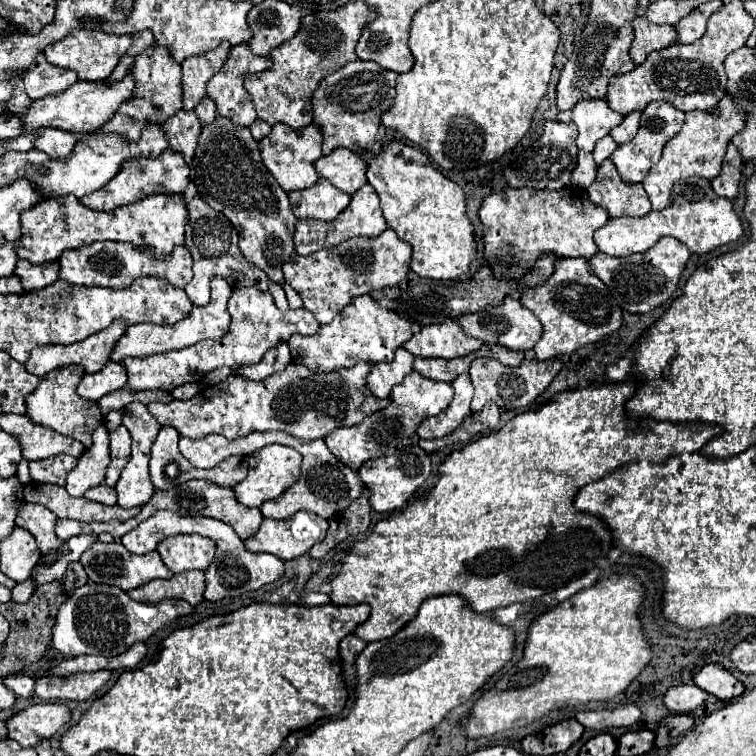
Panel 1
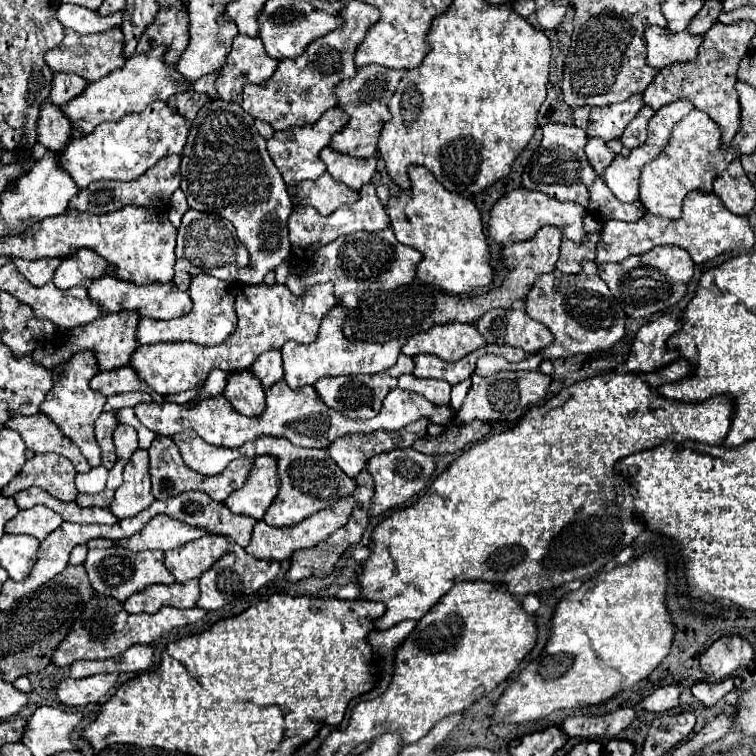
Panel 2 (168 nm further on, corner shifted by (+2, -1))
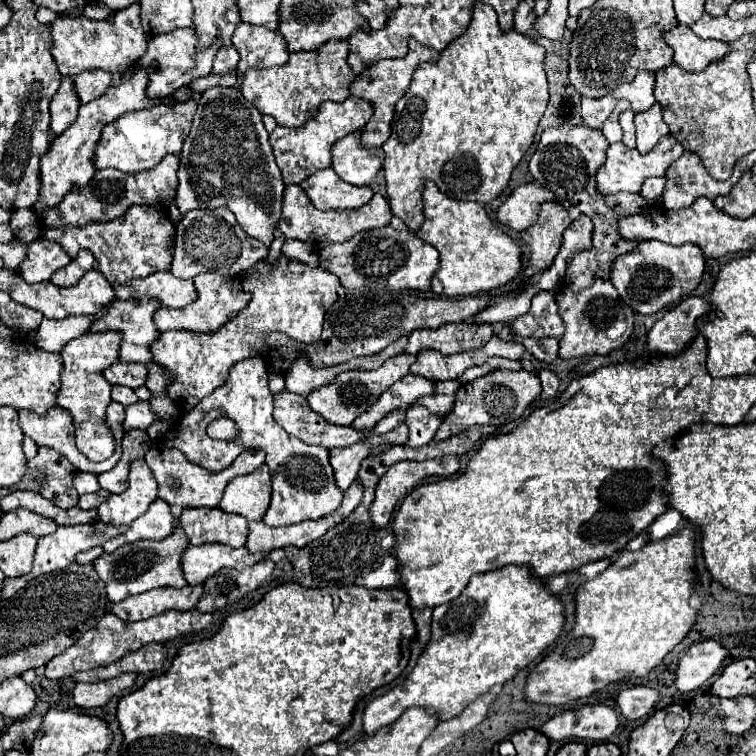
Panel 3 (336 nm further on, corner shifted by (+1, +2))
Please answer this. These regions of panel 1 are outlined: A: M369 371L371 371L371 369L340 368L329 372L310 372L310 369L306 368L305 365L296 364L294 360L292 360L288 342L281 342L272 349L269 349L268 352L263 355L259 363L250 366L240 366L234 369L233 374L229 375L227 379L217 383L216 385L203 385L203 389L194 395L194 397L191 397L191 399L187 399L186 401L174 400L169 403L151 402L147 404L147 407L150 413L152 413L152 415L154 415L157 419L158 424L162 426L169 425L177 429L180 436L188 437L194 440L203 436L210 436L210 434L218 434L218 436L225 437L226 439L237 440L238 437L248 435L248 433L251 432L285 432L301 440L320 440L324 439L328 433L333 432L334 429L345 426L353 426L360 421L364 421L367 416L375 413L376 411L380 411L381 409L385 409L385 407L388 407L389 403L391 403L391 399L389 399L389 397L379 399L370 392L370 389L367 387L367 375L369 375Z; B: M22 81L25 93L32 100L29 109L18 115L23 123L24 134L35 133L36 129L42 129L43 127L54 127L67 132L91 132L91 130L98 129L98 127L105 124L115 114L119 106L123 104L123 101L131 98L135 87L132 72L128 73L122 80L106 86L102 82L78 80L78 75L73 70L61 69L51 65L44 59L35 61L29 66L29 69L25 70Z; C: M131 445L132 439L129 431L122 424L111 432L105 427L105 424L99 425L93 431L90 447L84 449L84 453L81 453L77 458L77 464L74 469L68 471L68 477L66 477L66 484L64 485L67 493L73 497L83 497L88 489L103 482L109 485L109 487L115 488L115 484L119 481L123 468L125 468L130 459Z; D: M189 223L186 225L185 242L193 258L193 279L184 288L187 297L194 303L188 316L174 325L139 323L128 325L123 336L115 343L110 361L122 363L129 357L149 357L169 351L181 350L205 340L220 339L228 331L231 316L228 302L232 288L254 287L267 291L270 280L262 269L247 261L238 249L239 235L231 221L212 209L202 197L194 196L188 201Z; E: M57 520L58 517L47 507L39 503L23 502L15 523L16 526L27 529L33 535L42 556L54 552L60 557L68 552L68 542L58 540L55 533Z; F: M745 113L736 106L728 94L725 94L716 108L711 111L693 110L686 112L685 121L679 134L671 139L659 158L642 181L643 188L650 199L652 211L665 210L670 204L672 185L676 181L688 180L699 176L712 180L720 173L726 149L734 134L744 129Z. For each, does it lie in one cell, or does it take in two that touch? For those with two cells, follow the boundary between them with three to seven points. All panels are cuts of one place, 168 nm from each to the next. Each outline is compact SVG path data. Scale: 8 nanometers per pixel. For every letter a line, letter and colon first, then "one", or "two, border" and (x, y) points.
A: two, border (292, 360), (281, 370), (273, 372), (260, 380), (253, 380), (238, 373), (233, 373)
B: two, border (78, 80), (63, 91), (32, 100)
C: two, border (110, 432), (110, 458), (106, 466), (104, 482)
D: two, border (231, 288), (222, 278), (217, 276), (210, 283), (209, 300), (204, 305), (194, 306)
E: one
F: one

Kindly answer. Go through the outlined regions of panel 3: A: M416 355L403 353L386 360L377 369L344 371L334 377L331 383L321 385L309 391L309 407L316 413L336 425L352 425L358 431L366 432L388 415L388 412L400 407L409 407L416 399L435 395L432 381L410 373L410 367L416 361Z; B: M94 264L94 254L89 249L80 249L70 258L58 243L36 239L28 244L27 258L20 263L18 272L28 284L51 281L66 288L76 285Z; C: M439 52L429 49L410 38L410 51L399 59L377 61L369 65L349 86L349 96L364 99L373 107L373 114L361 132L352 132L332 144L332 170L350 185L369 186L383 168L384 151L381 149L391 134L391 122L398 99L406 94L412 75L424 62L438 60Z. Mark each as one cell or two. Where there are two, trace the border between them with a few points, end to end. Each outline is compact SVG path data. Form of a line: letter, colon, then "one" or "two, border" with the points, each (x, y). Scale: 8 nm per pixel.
A: two, border (409, 373), (398, 378), (351, 424)
B: two, border (71, 258), (50, 278), (51, 280)
C: two, border (361, 132), (358, 142), (362, 146), (380, 147)

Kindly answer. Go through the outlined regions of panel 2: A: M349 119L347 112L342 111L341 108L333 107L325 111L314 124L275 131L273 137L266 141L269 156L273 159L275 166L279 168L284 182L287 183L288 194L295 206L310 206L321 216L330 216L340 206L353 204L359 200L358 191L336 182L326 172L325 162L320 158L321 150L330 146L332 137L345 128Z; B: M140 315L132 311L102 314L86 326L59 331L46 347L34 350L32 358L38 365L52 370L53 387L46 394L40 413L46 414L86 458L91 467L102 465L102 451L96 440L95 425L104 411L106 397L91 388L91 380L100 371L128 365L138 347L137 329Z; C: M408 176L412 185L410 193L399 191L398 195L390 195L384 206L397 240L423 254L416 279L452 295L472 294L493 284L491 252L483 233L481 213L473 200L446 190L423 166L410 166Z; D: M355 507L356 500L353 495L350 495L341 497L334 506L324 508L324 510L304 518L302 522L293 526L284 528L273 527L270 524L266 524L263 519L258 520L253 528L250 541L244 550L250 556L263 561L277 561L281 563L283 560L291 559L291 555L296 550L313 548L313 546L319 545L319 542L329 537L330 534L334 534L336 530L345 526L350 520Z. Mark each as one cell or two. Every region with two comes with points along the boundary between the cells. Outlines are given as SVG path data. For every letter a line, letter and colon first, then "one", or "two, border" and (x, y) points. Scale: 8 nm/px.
A: two, border (325, 172), (314, 179), (305, 179), (288, 187)
B: two, border (51, 369), (75, 352), (90, 349), (95, 354), (100, 370)
C: one
D: one

